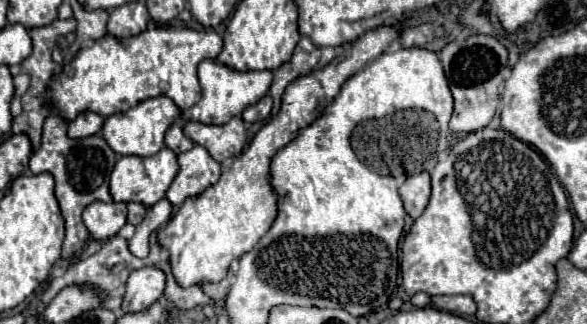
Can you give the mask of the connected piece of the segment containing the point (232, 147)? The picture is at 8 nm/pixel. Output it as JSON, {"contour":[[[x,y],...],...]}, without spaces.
{"contour":[[[233,117],[225,125],[203,125],[189,121],[183,125],[183,131],[191,141],[205,147],[219,163],[239,155],[247,141],[247,131],[241,117]]]}

